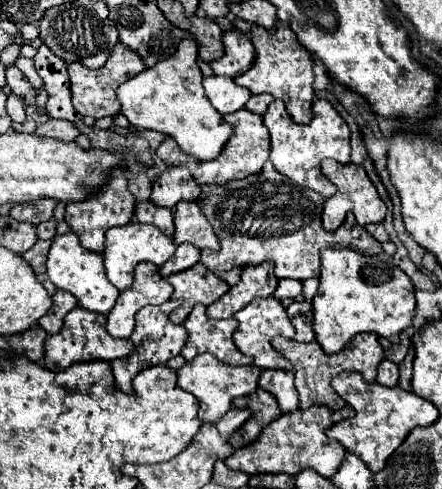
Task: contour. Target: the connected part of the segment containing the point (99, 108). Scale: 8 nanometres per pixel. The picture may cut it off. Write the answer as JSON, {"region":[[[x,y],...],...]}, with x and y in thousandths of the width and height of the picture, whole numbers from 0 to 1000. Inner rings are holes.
{"region":[[[267,88],[258,96],[244,129],[231,141],[208,145],[208,141],[190,137],[186,129],[167,125],[152,139],[167,223],[181,235],[204,235],[213,243],[226,243],[226,239],[240,239],[240,235],[267,235],[271,231],[271,207],[262,198],[262,178],[271,170],[290,166],[294,157],[312,153],[326,141],[330,141],[330,133],[326,133],[321,117],[308,104],[299,104],[290,92],[281,92],[281,88]]]}

